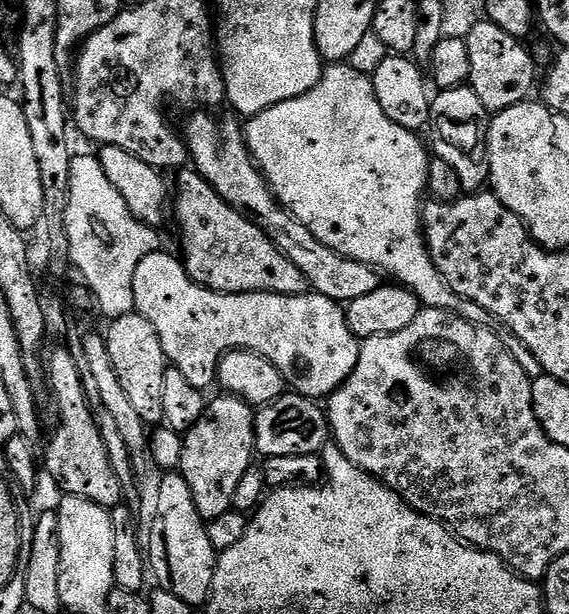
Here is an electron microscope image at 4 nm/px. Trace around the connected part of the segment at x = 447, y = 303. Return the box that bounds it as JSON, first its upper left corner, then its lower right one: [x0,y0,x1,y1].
[243,62,542,381]

